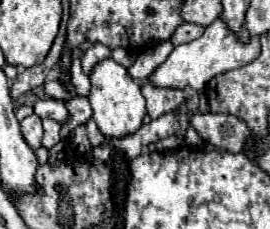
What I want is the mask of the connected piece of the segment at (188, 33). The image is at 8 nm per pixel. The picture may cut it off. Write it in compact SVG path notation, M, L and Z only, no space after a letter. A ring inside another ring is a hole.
M183 23L183 25L175 31L175 35L171 37L171 41L173 41L173 45L181 45L181 43L187 43L187 41L193 41L193 39L201 37L201 35L203 35L203 31L205 31L205 27L203 27L203 25Z

